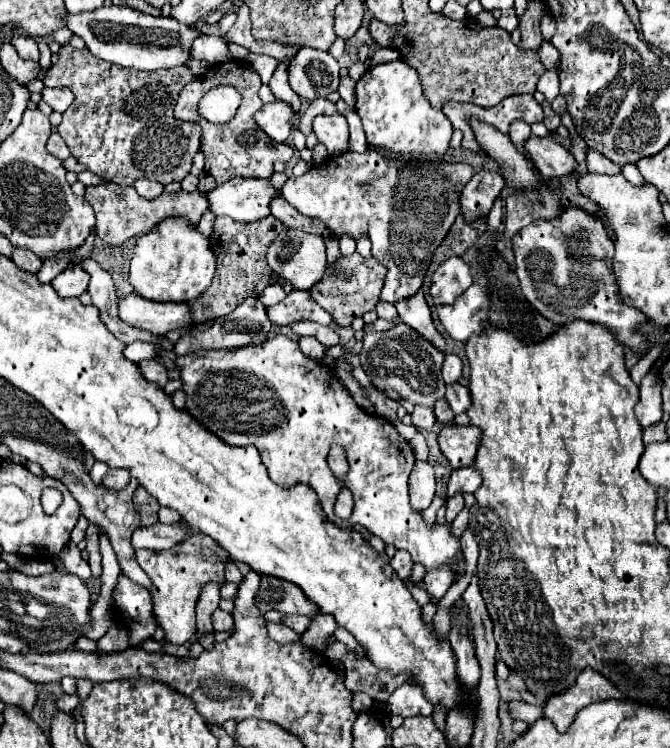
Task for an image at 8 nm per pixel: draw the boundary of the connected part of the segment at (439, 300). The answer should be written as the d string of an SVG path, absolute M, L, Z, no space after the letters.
M463 258L445 260L431 278L431 296L435 306L453 304L471 284L471 268Z

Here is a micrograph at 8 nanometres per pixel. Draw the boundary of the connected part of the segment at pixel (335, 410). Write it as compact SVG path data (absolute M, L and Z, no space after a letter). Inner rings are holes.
M283 334L265 340L265 344L249 344L249 348L231 348L225 352L189 352L187 356L177 358L177 366L181 368L183 390L187 392L185 410L191 412L203 426L207 426L213 434L217 434L223 442L231 446L253 444L259 450L261 460L267 466L269 478L275 484L285 488L295 482L309 484L317 492L327 518L339 528L361 524L371 534L379 536L385 544L393 544L399 550L407 550L413 556L413 562L423 564L427 570L447 564L453 568L457 578L465 574L463 550L459 546L459 538L451 534L451 524L445 522L429 526L423 520L423 514L413 510L409 504L407 478L415 462L409 442L397 434L395 426L389 420L359 408L345 384L337 378L333 366L325 366L325 362L317 362L303 356L297 340L287 338ZM333 444L343 446L347 452L349 474L343 482L339 482L327 466L327 454ZM343 486L353 492L355 500L355 508L349 520L337 518L333 510L335 498Z

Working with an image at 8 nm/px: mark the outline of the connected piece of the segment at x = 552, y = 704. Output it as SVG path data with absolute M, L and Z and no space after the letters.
M585 668L579 674L575 686L571 686L569 690L547 700L545 716L557 726L559 732L567 732L581 708L585 708L593 702L611 700L613 698L611 690L613 690L613 686L609 684L607 678L603 678L593 668Z

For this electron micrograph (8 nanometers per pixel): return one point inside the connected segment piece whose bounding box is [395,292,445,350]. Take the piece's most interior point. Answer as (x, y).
(415, 311)

